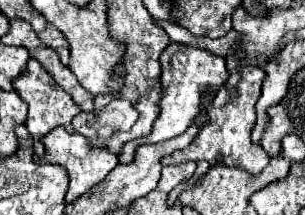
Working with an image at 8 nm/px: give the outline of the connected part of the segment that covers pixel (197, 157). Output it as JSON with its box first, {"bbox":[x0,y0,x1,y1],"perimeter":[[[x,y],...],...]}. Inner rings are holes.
{"bbox":[162,67,270,175],"perimeter":[[[240,67],[240,83],[238,83],[238,97],[230,97],[226,87],[220,87],[216,93],[214,103],[208,109],[208,123],[200,129],[196,139],[190,143],[190,147],[182,151],[174,151],[172,155],[162,159],[162,165],[178,165],[178,163],[200,163],[208,161],[210,165],[228,165],[228,167],[242,167],[250,175],[258,175],[270,161],[270,157],[262,151],[260,145],[254,145],[250,141],[252,127],[256,123],[256,101],[260,97],[260,87],[264,79],[264,69],[262,67]]]}

